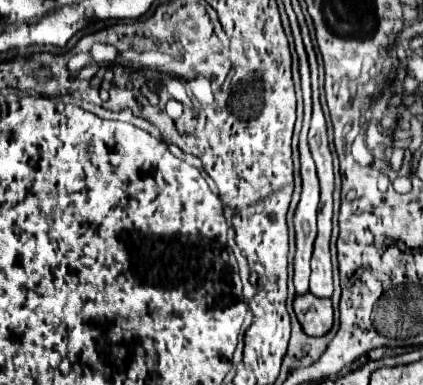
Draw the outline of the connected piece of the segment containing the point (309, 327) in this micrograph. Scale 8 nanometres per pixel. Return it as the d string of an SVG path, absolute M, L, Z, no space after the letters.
M306 292L306 296L294 298L294 312L308 336L322 336L332 328L332 302L330 300L324 300Z

